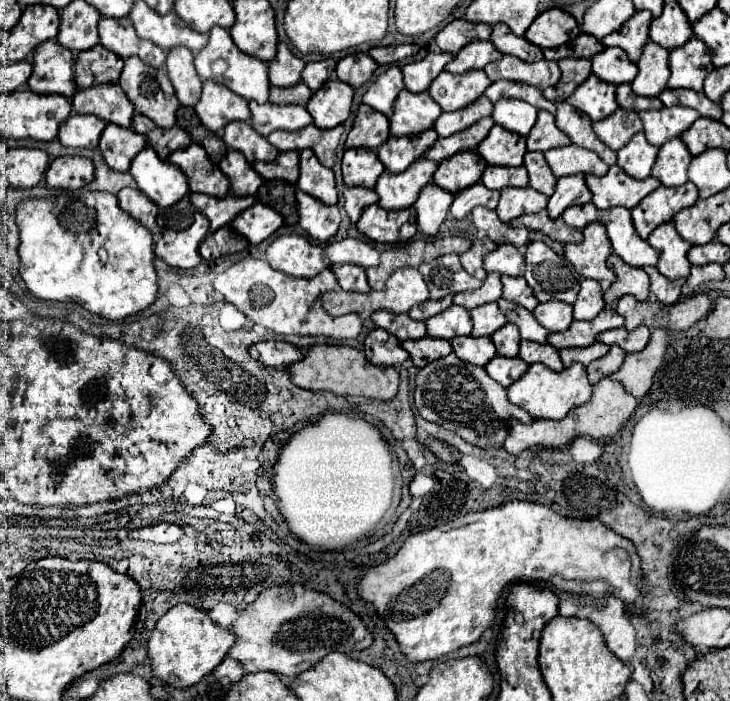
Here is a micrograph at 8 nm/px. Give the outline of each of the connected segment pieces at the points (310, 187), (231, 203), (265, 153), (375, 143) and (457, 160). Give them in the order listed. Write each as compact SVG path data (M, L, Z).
M300 152L300 178L296 182L300 190L322 200L324 204L336 204L338 192L334 188L334 172L318 162L314 152Z
M190 194L190 202L210 220L210 232L230 224L240 212L256 202L256 196L232 196L214 198L208 194Z
M244 122L226 124L222 140L226 142L228 148L242 152L250 164L258 160L272 162L278 156L278 150L264 136L254 132L250 124L244 124Z
M360 104L354 126L346 138L346 148L378 148L390 138L390 122L374 108Z
M460 152L458 156L450 156L444 160L434 172L434 184L452 194L476 184L482 178L486 168L486 160L478 156L478 152Z

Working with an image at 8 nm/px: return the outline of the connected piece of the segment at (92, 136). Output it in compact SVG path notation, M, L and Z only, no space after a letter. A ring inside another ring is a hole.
M72 114L60 126L58 140L64 146L72 146L72 148L96 148L104 126L106 126L106 122L98 120L98 116Z

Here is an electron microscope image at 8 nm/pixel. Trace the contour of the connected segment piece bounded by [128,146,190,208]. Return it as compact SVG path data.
M150 146L134 156L128 172L136 180L138 188L160 208L180 202L190 192L184 172L178 166L160 160Z

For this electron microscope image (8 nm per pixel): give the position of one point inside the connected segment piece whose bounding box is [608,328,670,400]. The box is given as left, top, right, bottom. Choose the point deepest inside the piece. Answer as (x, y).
(636, 375)

